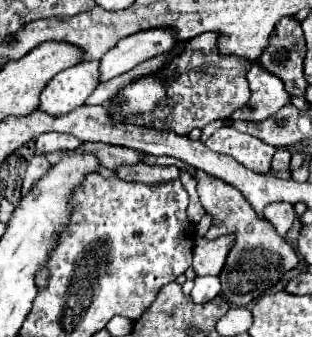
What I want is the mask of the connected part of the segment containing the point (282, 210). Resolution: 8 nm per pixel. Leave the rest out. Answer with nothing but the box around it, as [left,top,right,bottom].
[264,203,294,237]

